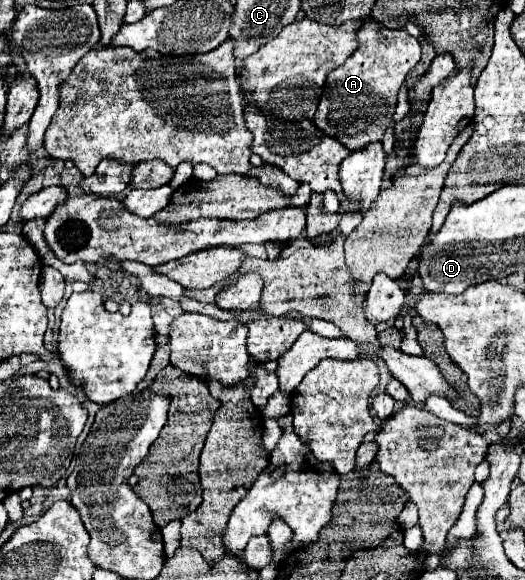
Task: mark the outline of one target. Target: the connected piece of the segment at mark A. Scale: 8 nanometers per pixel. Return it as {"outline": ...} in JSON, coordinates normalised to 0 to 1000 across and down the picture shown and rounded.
{"outline":[[[699,33],[680,53],[680,84],[638,122],[623,129],[615,164],[596,212],[623,233],[646,240],[665,260],[691,257],[707,243],[726,243],[733,219],[756,184],[756,157],[771,143],[775,126],[802,102],[802,74],[771,50],[737,50]]]}

